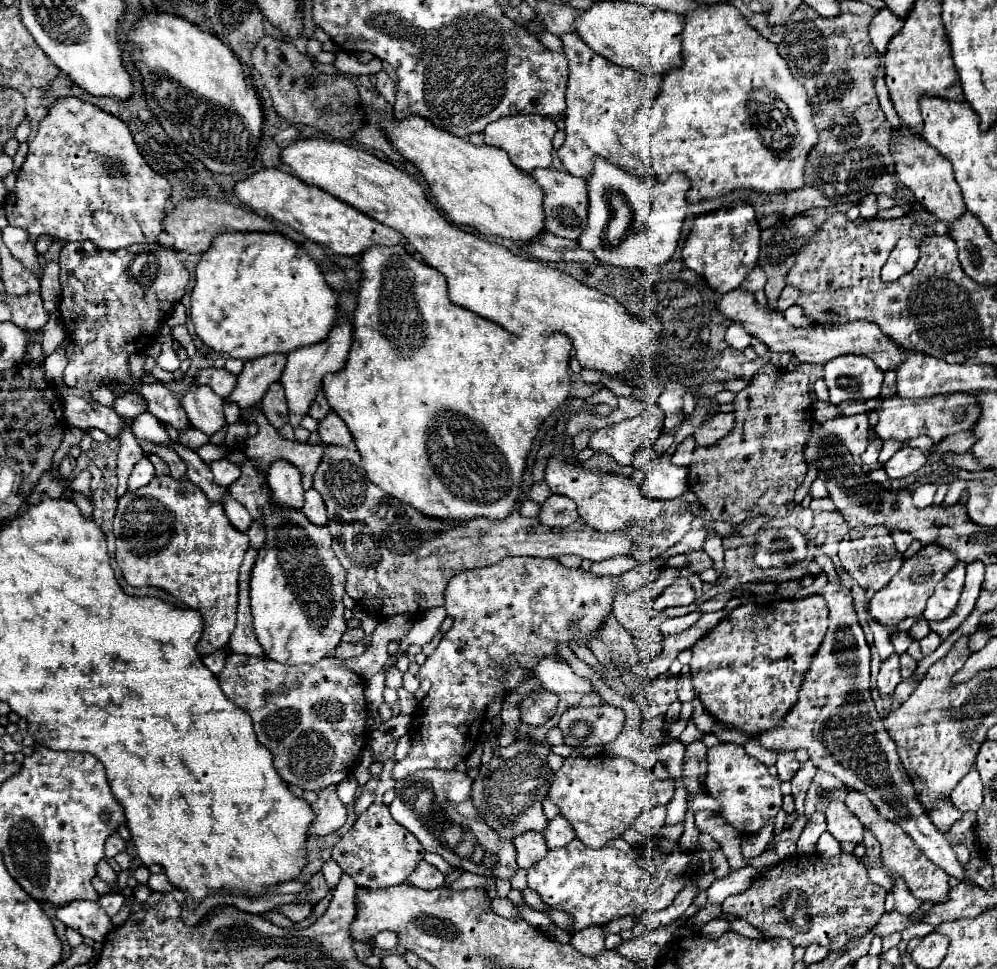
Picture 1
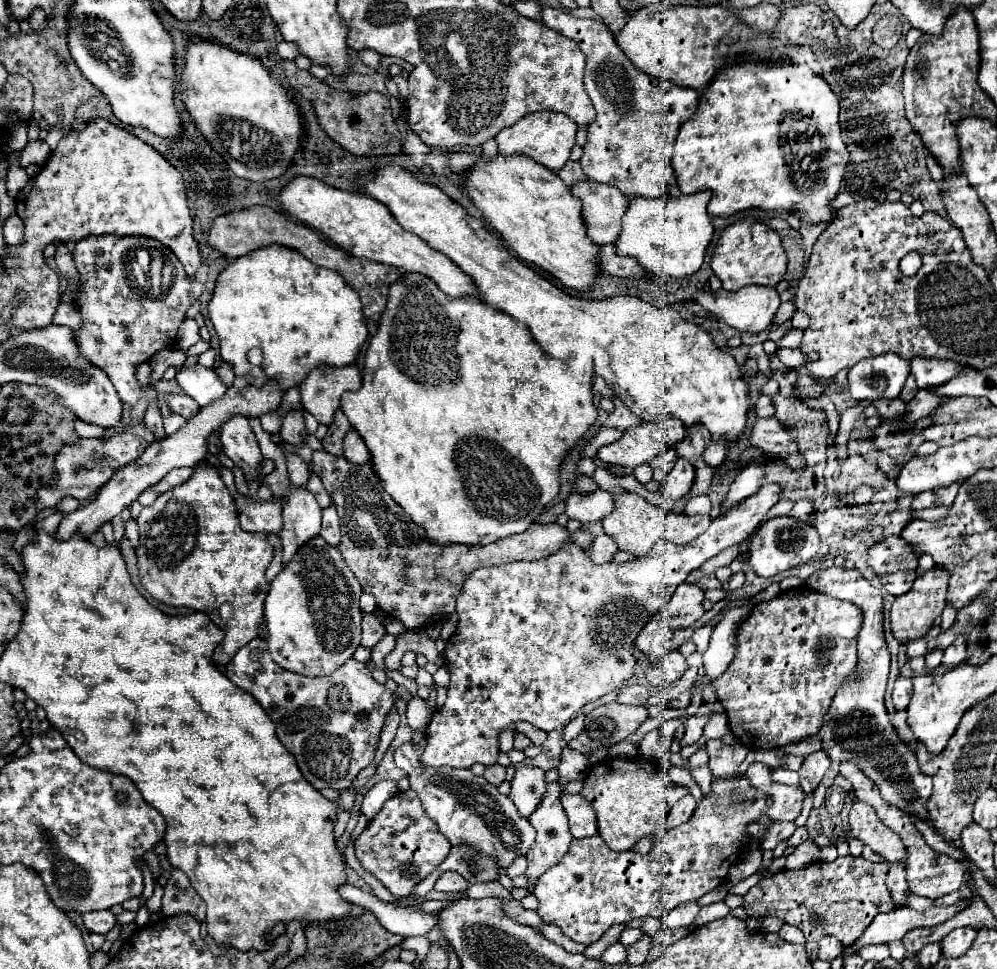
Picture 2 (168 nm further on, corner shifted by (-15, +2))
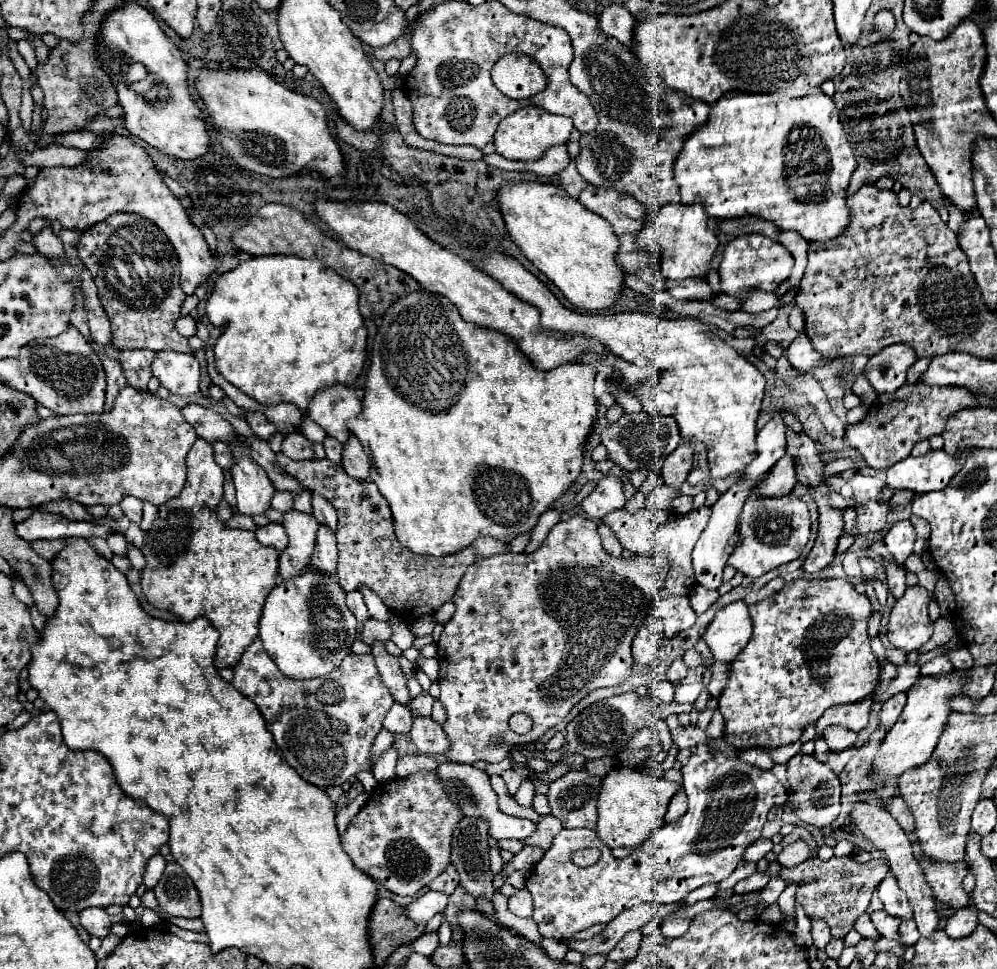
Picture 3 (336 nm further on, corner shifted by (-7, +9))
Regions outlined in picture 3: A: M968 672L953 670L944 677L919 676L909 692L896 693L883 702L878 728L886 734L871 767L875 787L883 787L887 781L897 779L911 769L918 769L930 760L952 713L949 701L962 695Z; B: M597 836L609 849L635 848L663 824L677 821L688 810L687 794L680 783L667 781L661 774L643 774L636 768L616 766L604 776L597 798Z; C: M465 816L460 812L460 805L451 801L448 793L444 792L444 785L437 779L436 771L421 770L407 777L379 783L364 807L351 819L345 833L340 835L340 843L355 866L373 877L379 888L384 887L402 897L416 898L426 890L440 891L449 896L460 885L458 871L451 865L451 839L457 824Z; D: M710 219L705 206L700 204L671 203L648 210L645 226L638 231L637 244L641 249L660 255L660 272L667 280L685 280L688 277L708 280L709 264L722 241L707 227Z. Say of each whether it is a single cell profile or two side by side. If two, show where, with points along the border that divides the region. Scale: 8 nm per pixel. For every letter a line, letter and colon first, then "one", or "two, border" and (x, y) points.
A: two, border (908, 692), (906, 702), (898, 719), (886, 732)
B: two, border (680, 786), (668, 802), (664, 817), (666, 822)
C: two, border (450, 864), (428, 883), (428, 889)
D: one

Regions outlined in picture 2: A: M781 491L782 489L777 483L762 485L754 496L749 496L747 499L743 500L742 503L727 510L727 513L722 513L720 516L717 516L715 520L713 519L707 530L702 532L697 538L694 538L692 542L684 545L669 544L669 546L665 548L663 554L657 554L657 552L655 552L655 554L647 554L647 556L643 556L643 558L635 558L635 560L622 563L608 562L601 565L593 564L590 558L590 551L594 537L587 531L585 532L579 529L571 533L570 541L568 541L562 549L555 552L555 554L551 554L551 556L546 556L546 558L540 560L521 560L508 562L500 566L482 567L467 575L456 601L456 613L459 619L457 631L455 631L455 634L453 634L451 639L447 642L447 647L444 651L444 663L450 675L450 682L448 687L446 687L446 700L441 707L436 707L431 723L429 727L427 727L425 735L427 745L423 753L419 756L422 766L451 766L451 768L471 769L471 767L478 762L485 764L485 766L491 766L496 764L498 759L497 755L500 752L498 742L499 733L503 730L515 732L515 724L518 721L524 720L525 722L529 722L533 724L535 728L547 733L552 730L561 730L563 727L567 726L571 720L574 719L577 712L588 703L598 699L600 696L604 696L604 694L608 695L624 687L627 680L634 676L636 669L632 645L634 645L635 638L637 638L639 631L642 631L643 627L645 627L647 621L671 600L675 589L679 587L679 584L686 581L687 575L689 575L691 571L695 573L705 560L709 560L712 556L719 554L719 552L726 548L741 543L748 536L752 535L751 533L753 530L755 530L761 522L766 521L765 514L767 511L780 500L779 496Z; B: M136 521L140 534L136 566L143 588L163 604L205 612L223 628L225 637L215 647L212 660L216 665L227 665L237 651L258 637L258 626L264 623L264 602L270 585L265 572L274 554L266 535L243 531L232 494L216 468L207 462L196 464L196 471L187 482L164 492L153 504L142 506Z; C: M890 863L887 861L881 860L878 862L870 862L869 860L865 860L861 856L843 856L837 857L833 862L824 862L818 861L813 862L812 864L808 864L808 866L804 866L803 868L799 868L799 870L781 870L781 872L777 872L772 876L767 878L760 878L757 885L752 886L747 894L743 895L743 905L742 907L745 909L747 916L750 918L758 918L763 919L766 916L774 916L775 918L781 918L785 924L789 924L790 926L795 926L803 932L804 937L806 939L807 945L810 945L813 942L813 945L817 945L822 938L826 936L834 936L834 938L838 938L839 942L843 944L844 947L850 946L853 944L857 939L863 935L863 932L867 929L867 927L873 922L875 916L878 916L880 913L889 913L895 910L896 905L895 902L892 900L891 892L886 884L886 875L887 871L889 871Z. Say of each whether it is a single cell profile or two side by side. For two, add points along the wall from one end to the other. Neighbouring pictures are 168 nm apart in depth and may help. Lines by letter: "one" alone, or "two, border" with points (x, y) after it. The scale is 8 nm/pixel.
A: one
B: one
C: one

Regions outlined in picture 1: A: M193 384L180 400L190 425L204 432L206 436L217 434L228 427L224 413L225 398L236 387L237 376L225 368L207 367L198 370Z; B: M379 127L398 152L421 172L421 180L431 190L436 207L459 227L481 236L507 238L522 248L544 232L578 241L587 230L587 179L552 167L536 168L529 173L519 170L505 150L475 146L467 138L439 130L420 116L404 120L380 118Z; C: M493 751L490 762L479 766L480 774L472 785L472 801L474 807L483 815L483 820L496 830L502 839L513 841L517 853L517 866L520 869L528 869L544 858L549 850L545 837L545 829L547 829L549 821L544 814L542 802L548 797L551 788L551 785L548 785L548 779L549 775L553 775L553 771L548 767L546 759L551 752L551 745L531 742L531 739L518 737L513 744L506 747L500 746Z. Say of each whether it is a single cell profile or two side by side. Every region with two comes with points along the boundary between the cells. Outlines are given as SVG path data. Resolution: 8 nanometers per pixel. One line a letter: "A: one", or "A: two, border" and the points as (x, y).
A: two, border (193, 384), (205, 384), (224, 399)
B: two, border (529, 172), (543, 192), (542, 207), (545, 229), (547, 231)
C: two, border (544, 831), (527, 829), (520, 833), (513, 841)

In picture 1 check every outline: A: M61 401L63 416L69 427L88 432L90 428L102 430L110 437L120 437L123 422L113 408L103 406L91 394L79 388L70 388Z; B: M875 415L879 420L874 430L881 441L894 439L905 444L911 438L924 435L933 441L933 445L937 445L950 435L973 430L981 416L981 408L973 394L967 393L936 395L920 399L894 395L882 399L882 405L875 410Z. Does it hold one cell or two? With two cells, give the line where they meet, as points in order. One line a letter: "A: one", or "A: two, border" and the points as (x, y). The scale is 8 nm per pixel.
A: one
B: one

